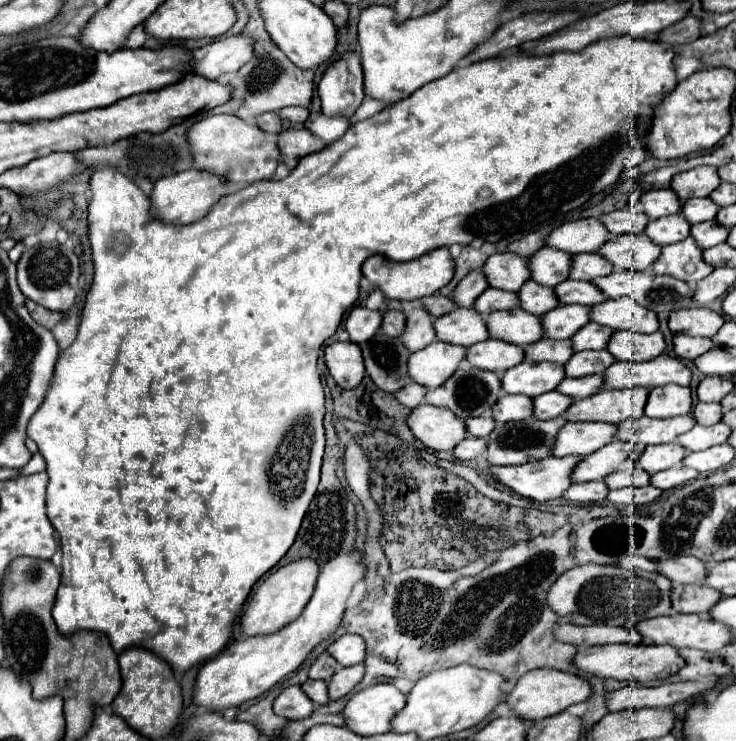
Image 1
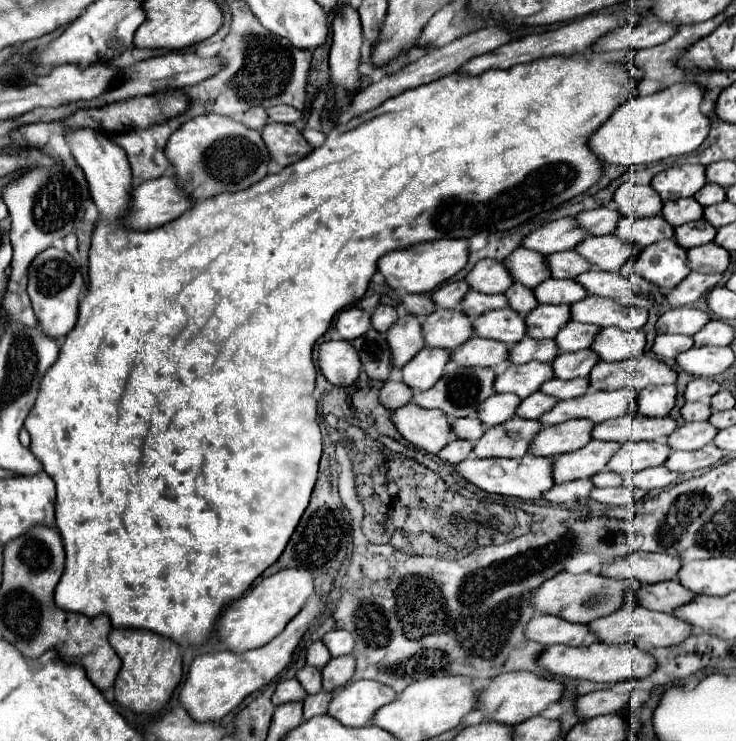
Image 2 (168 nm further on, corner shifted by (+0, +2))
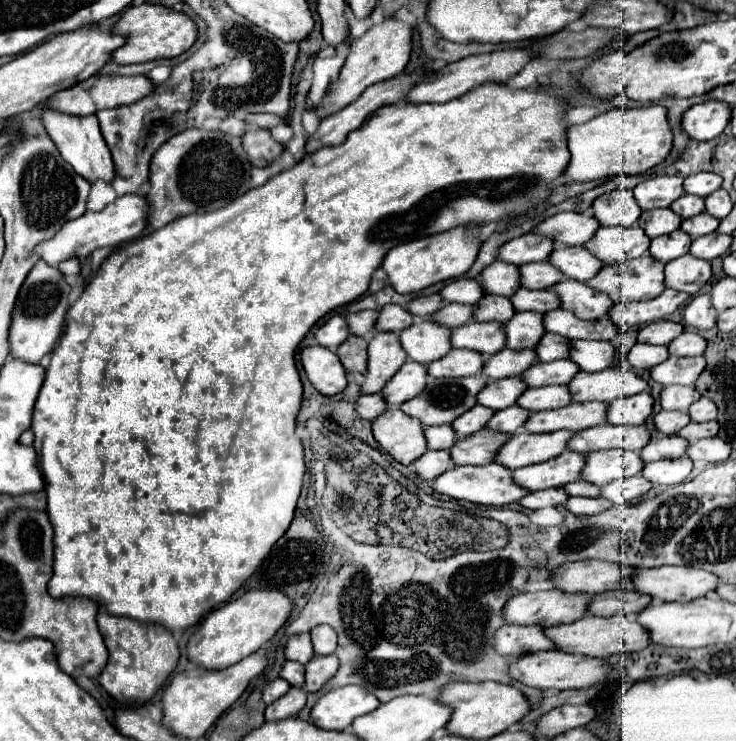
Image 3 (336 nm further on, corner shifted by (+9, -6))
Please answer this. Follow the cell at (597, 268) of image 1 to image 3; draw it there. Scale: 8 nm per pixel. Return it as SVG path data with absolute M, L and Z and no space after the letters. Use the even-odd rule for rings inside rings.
M548 261L520 265L518 271L520 271L520 283L526 289L548 289L564 279L564 275Z

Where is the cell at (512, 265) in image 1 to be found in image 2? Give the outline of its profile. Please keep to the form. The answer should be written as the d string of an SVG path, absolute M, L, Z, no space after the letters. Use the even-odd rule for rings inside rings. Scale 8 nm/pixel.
M481 259L467 275L467 283L481 293L505 293L509 285L513 285L513 277L505 263L495 259Z

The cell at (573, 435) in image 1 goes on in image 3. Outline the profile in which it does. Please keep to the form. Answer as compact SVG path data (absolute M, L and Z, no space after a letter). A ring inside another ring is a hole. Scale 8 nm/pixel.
M556 431L556 433L542 433L542 435L514 433L500 447L500 453L496 453L496 463L508 469L518 469L524 465L554 459L566 449L570 435L572 431Z

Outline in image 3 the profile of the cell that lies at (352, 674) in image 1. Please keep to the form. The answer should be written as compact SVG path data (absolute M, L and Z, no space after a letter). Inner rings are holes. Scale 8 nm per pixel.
M314 655L312 661L308 661L306 665L306 691L318 691L322 689L322 685L336 675L338 671L338 657L336 655L324 655L324 657L318 657Z

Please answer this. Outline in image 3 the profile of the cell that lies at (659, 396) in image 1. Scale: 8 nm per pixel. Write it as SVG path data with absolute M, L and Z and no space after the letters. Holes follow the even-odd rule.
M642 391L632 397L622 397L610 403L606 421L612 425L642 425L652 413L654 399L648 391Z

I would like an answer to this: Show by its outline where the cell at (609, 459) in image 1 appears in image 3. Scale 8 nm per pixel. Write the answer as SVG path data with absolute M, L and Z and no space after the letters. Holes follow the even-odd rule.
M564 451L562 455L536 465L526 465L512 471L512 479L516 485L538 491L538 489L550 489L550 487L538 487L538 485L556 485L564 487L566 483L572 483L580 479L580 471L584 467L584 457L574 451Z

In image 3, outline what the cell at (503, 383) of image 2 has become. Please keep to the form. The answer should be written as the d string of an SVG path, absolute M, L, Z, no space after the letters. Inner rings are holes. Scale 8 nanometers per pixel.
M520 377L488 381L488 385L482 389L482 393L476 399L480 405L484 405L488 409L500 411L500 409L514 405L524 389L526 389L526 383Z

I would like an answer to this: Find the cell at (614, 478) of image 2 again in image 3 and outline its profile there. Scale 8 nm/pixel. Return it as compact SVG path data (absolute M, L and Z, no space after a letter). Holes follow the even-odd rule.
M572 481L568 485L564 485L564 491L570 495L570 497L598 497L600 495L600 489L592 483L586 483L586 481Z

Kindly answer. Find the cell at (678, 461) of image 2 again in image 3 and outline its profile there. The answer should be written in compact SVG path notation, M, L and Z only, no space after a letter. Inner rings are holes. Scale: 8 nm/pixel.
M680 457L676 461L654 461L646 463L644 471L640 471L646 481L652 485L676 485L682 483L692 471L692 461L688 457Z

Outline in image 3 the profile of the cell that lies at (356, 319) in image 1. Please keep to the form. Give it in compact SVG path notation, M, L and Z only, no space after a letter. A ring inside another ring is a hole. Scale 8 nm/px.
M334 315L324 325L320 325L316 329L314 337L316 337L318 345L328 347L328 349L336 349L348 337L348 323L340 315Z

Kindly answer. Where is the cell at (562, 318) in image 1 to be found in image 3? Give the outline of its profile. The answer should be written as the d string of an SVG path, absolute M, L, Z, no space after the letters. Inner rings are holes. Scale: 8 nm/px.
M532 311L516 313L510 319L510 323L506 321L502 327L504 327L504 333L506 333L506 347L510 347L510 349L536 347L536 343L544 335L542 315L532 313ZM508 325L510 325L510 333L508 333Z

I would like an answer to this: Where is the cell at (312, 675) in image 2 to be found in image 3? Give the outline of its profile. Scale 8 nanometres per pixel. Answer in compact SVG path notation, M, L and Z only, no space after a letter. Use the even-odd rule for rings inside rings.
M286 661L280 671L280 677L286 679L294 687L302 687L304 685L304 665L298 661Z

